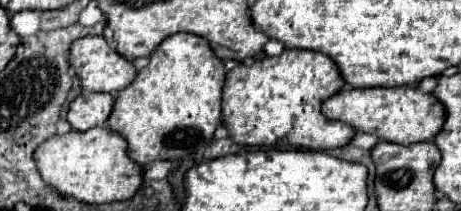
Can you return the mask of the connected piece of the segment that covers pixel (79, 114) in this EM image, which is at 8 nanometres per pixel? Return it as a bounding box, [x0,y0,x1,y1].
[67,93,113,131]

